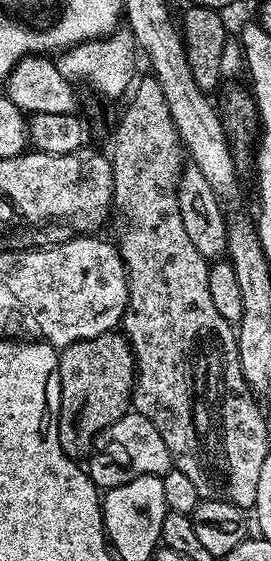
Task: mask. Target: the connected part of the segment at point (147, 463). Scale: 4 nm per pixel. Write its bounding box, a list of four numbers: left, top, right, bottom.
[87,410,171,490]

